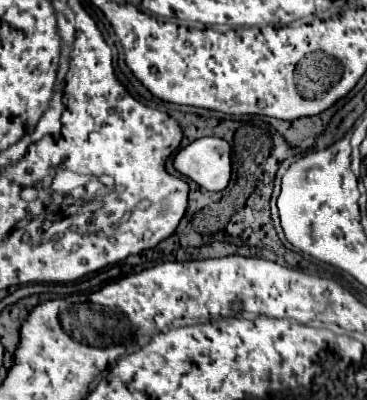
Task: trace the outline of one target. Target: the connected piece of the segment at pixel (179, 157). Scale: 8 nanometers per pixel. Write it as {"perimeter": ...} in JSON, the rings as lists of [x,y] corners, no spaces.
{"perimeter":[[[214,136],[198,138],[176,152],[174,168],[210,192],[224,190],[232,174],[230,144]]]}

